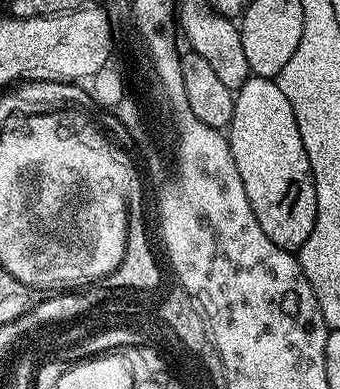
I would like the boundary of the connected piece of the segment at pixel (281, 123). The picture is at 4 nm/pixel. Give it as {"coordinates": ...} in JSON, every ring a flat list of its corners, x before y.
{"coordinates":[[251,75,244,86,237,89,228,139,232,158,236,158,236,170,240,170,240,182,244,182,244,194,248,194,248,202,256,214,256,222,260,222,260,230,264,230,276,246,287,250,301,248,308,234,312,234,312,226,316,222,316,186,308,154,304,154,304,142,300,142,296,114,292,114,292,106,288,98,284,98,284,90,280,90,277,79]]}

